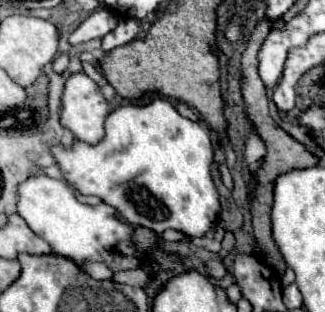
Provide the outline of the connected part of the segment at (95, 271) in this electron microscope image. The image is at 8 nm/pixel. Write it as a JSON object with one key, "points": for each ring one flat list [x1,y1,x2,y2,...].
{"points":[[84,261,82,269,86,269,86,273,94,279,112,279,112,271,110,267,106,267,104,263,96,263,96,261]]}

